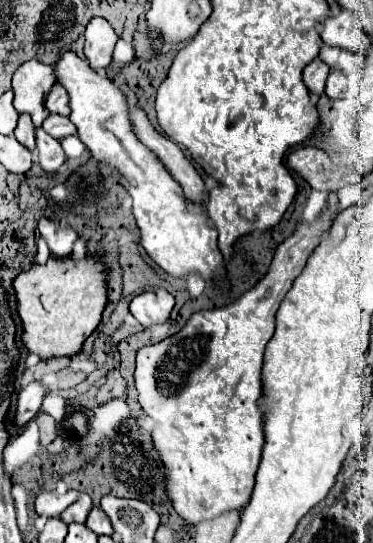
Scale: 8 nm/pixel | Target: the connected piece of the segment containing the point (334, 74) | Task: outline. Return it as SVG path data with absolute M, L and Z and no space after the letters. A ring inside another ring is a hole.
M336 69L330 71L330 75L326 79L326 95L330 99L338 99L338 97L344 97L346 89L348 89L346 75L342 71L336 71Z

